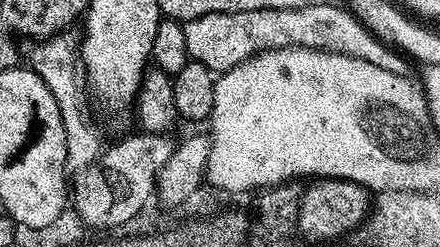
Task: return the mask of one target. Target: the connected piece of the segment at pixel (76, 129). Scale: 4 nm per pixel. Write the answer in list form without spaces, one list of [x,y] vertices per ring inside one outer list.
[[[67,30],[58,33],[57,36],[51,36],[49,40],[34,42],[30,47],[30,60],[28,67],[34,71],[44,82],[44,86],[48,86],[48,90],[52,90],[52,98],[56,98],[56,106],[60,106],[60,118],[64,122],[64,134],[66,135],[66,167],[70,170],[77,170],[88,166],[92,161],[98,159],[104,151],[104,143],[102,144],[102,132],[94,125],[94,120],[90,117],[90,108],[86,105],[86,100],[82,97],[82,88],[78,85],[78,76],[80,80],[80,56],[79,41],[74,40],[73,31]]]

